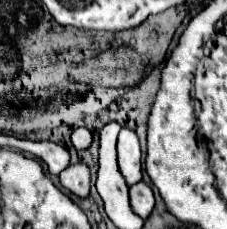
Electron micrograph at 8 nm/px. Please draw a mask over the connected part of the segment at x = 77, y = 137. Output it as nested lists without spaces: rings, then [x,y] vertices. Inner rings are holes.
[[[78,127],[78,129],[72,131],[70,141],[72,141],[72,145],[74,145],[78,151],[80,151],[80,149],[88,149],[90,143],[92,143],[92,133],[90,133],[88,129],[84,129],[84,127]]]

